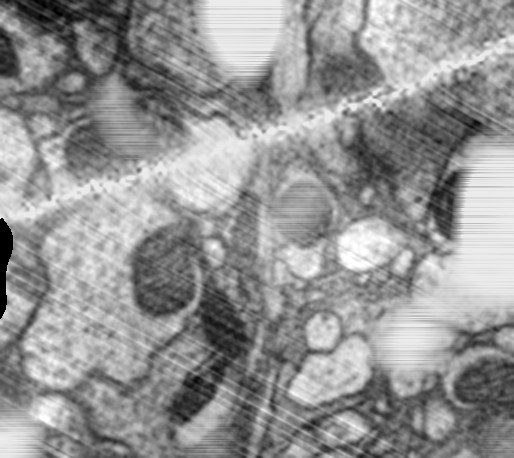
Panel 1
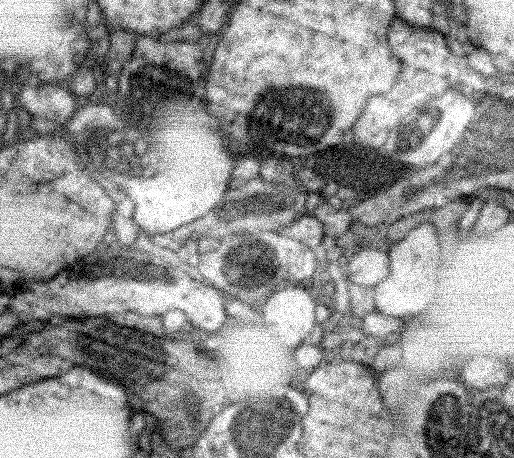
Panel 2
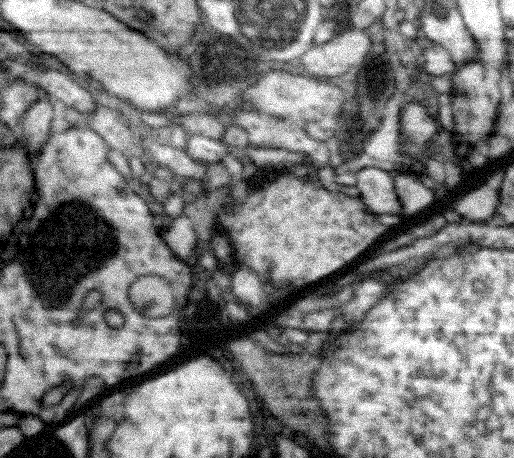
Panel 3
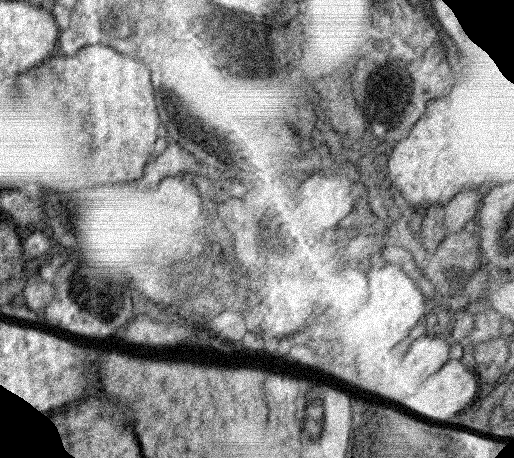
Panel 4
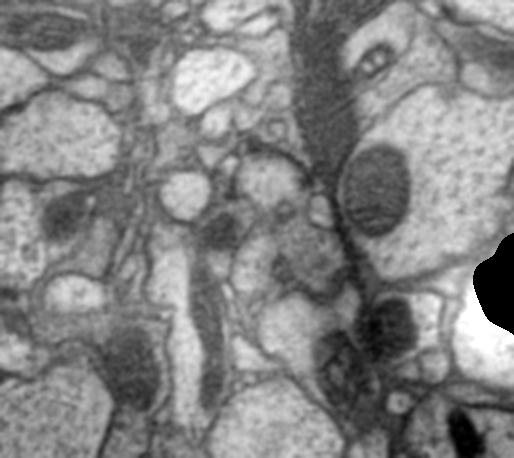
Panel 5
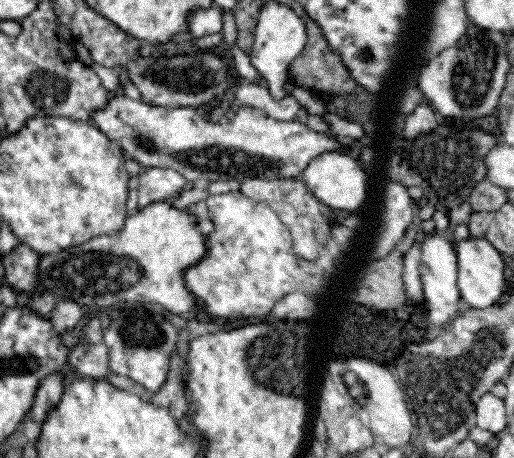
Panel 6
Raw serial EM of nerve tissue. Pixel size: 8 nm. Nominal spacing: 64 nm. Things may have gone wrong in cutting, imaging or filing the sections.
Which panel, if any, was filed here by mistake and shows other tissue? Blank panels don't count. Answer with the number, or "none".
3

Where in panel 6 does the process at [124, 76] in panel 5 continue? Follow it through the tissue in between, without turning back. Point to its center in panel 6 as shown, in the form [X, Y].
[422, 120]

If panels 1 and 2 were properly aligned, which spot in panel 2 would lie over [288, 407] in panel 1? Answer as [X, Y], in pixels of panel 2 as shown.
[439, 223]

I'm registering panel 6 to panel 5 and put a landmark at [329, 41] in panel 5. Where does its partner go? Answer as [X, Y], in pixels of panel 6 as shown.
[382, 348]

